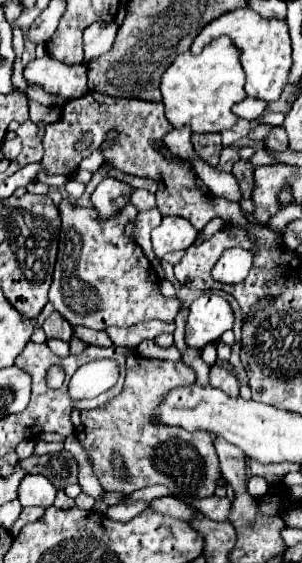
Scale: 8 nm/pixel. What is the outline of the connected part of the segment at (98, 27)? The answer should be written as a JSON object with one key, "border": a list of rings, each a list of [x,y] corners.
{"border":[[[101,21],[95,25],[89,25],[85,29],[85,63],[107,53],[113,47],[113,41],[117,35],[117,23],[111,21],[103,25]]]}

